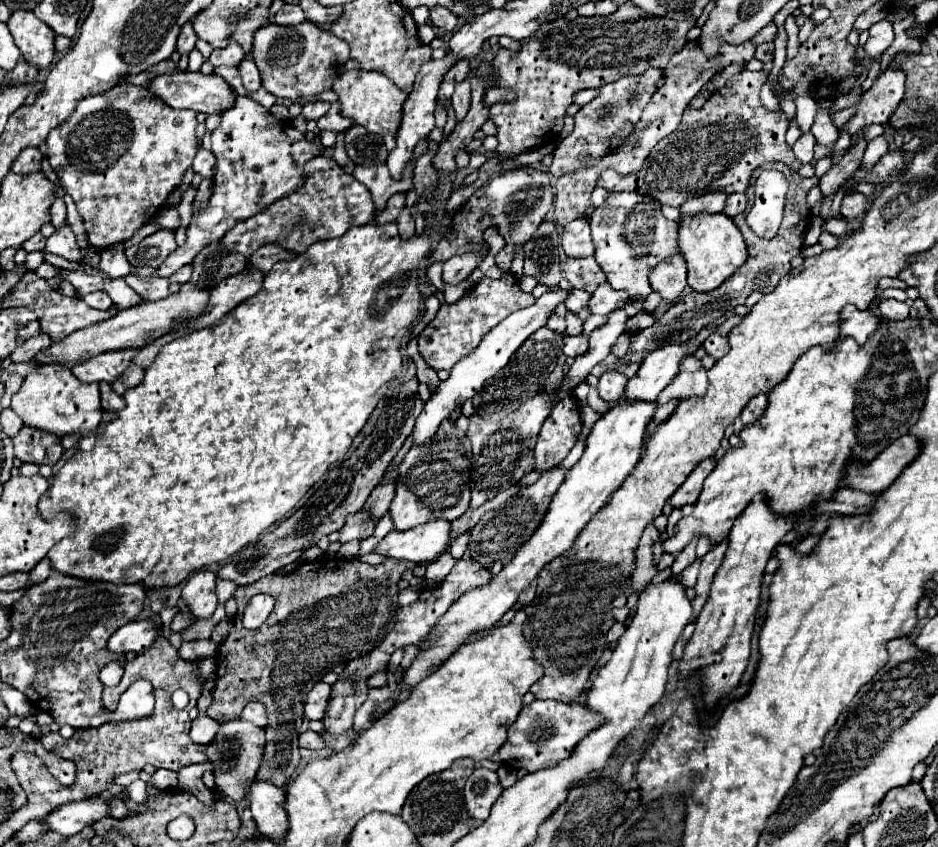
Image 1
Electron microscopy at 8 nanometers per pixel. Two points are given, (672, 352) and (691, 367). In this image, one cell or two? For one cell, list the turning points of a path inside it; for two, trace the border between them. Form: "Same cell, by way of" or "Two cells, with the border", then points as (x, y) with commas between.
Two cells, with the border (656, 402), (659, 393), (677, 376), (681, 363), (687, 357), (695, 356)

